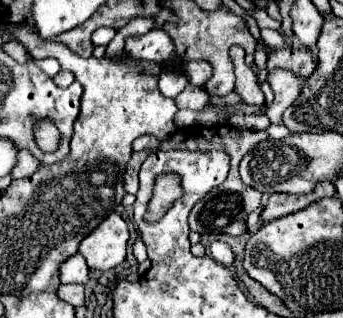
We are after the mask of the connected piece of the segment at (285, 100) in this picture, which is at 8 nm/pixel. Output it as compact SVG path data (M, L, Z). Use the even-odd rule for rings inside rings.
M278 70L268 74L268 82L274 90L274 100L266 104L266 116L270 118L270 122L280 124L282 112L298 98L300 88L304 86L304 80L300 76L294 76L288 70Z

